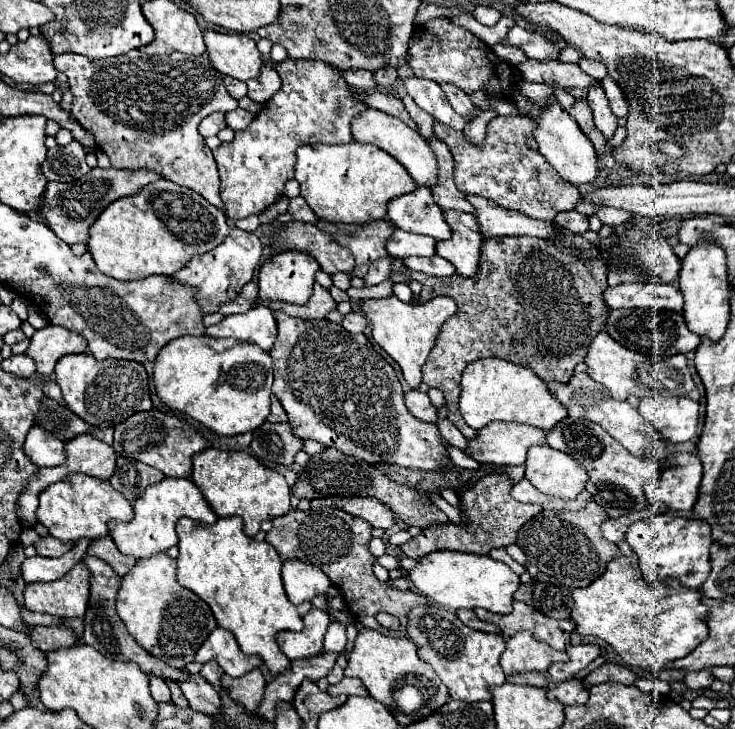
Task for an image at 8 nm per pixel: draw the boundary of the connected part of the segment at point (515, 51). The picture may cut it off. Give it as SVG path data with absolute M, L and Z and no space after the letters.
M494 45L492 51L494 51L500 59L506 59L510 65L520 65L528 59L526 53L524 53L520 47L514 47L514 45Z

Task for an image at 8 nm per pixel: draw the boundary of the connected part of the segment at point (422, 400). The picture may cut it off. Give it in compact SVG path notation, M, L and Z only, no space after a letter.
M412 389L408 393L404 393L404 401L406 401L406 407L408 411L422 419L422 421L428 421L428 423L436 423L438 421L438 411L434 409L434 405L430 403L430 397L428 393L422 393L418 389Z

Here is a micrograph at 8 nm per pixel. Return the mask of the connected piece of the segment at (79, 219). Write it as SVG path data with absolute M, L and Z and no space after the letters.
M94 167L86 173L86 177L74 181L74 183L54 183L48 181L46 191L42 195L42 207L40 207L40 215L44 217L44 221L48 223L48 227L68 245L74 243L88 243L90 239L90 225L98 219L98 215L102 213L102 209L106 205L110 205L112 201L138 193L140 187L158 181L160 175L152 173L152 171L124 171L124 169L100 169Z

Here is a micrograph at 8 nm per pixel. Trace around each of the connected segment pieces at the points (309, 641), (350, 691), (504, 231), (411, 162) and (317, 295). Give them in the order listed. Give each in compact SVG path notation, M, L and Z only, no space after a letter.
M312 607L310 613L304 615L304 629L300 633L282 631L276 635L276 641L288 659L316 657L322 653L324 633L328 625L330 625L330 615L326 611Z
M344 677L340 683L330 685L328 693L330 695L340 695L340 693L344 693L344 695L368 695L362 681L360 679L350 679L350 677Z
M466 195L466 199L476 207L476 219L480 223L480 233L484 237L504 237L504 235L530 235L530 237L550 237L556 235L556 225L550 221L538 221L526 217L518 211L504 209L490 199L478 195Z
M366 109L358 117L354 117L352 135L354 135L356 141L372 143L372 145L380 147L382 151L386 151L388 155L392 155L394 159L398 159L408 169L408 173L412 175L416 185L420 185L420 187L436 185L436 181L438 181L438 161L434 157L434 151L430 149L428 141L418 131L410 129L404 121L398 121L396 117L390 117L382 111L376 111L376 109Z
M314 285L314 293L310 297L310 301L306 305L290 305L290 303L282 303L282 301L276 301L276 303L266 303L270 305L274 311L284 311L286 315L290 317L298 317L298 319L326 319L326 315L330 311L336 309L336 301L332 299L332 295L328 293L328 289L324 289L322 285Z

